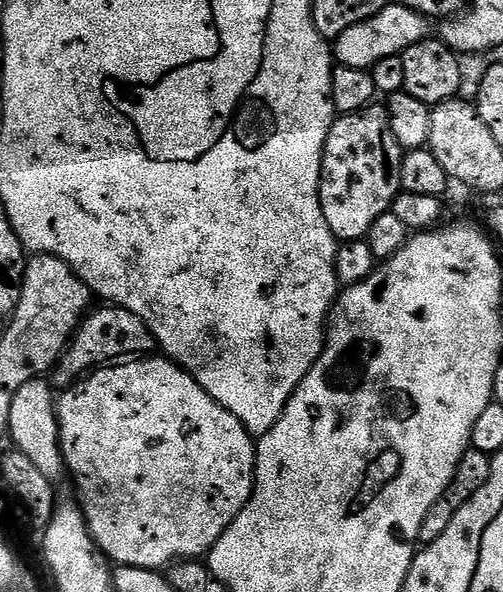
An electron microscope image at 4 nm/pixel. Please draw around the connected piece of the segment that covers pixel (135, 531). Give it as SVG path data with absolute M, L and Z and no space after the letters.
M135 358L91 372L81 382L65 389L57 397L56 415L58 418L58 440L62 444L62 458L68 472L74 475L74 480L78 483L79 490L82 491L80 504L85 511L90 534L94 537L99 548L115 565L162 570L171 562L178 562L183 558L205 557L214 547L215 542L224 534L224 530L228 530L234 519L246 509L250 502L250 496L254 493L256 440L232 413L224 410L224 406L216 403L190 377L190 373L185 368L179 368L169 358L150 359L154 358Z

